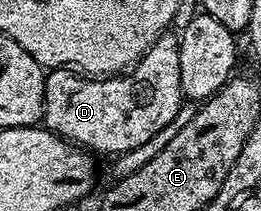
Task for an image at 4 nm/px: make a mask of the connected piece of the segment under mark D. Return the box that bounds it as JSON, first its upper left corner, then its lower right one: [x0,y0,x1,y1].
[44,35,183,155]

